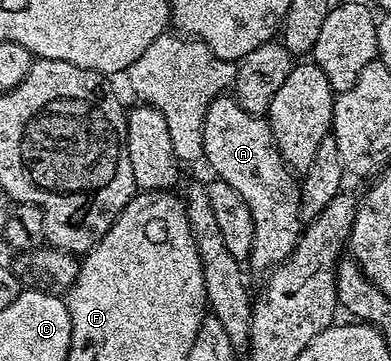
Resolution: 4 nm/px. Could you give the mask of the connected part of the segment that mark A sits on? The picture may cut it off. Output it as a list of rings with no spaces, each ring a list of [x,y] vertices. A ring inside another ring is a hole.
[[[222,96],[207,108],[207,116],[203,120],[203,152],[204,161],[214,170],[216,177],[222,182],[231,184],[239,196],[243,196],[243,204],[251,208],[251,220],[255,224],[253,247],[247,259],[253,270],[272,271],[288,260],[291,252],[301,239],[303,219],[301,217],[301,184],[298,175],[290,170],[283,160],[279,148],[275,144],[275,136],[269,127],[268,117],[247,112],[237,102],[236,97]]]

